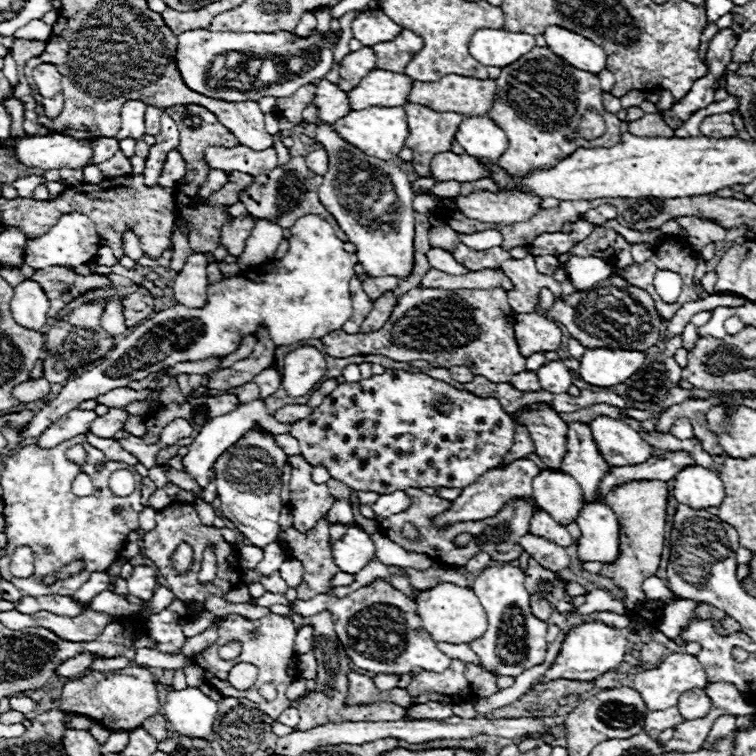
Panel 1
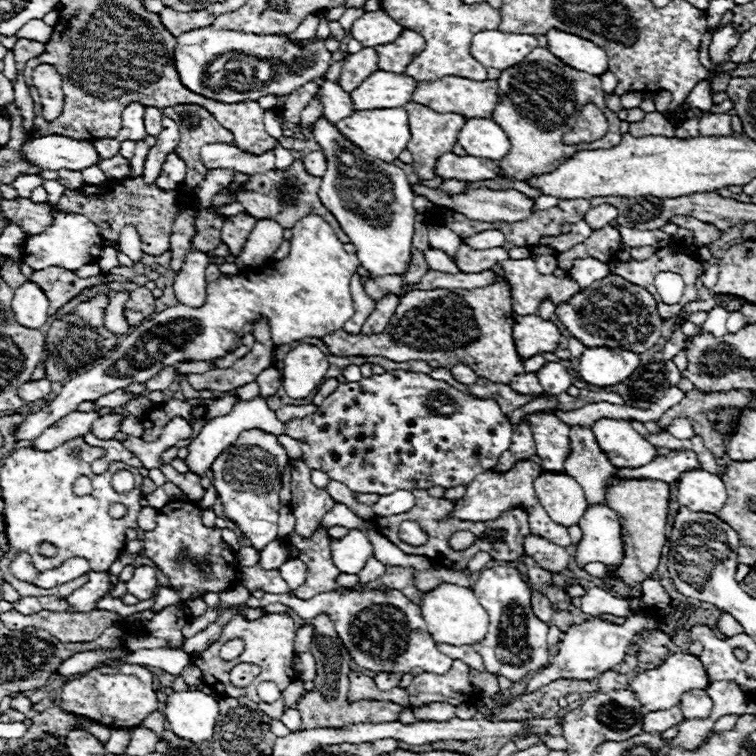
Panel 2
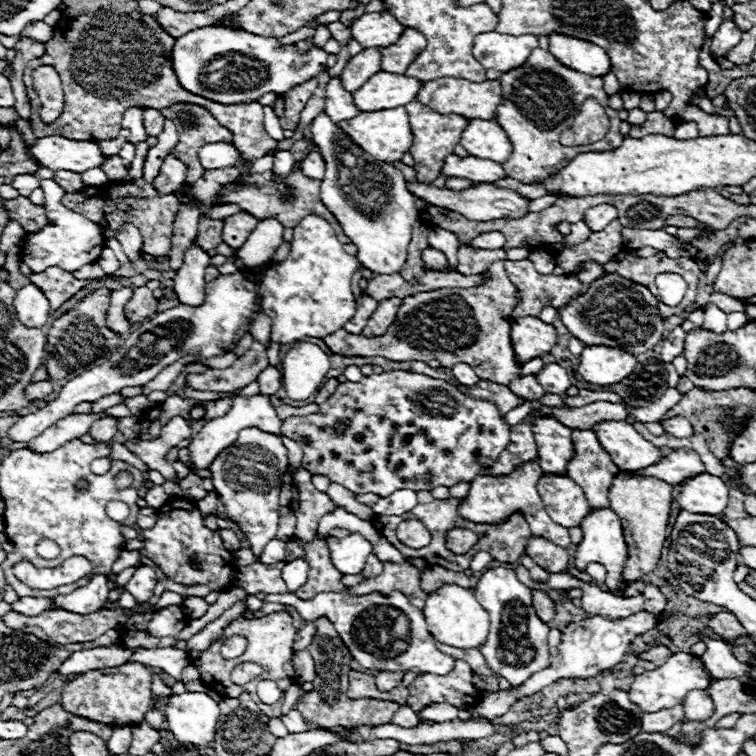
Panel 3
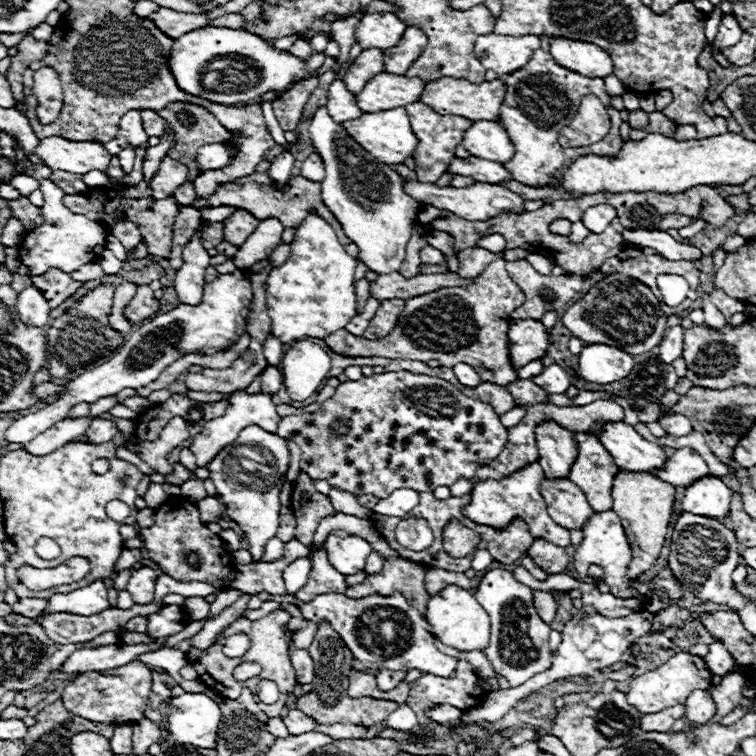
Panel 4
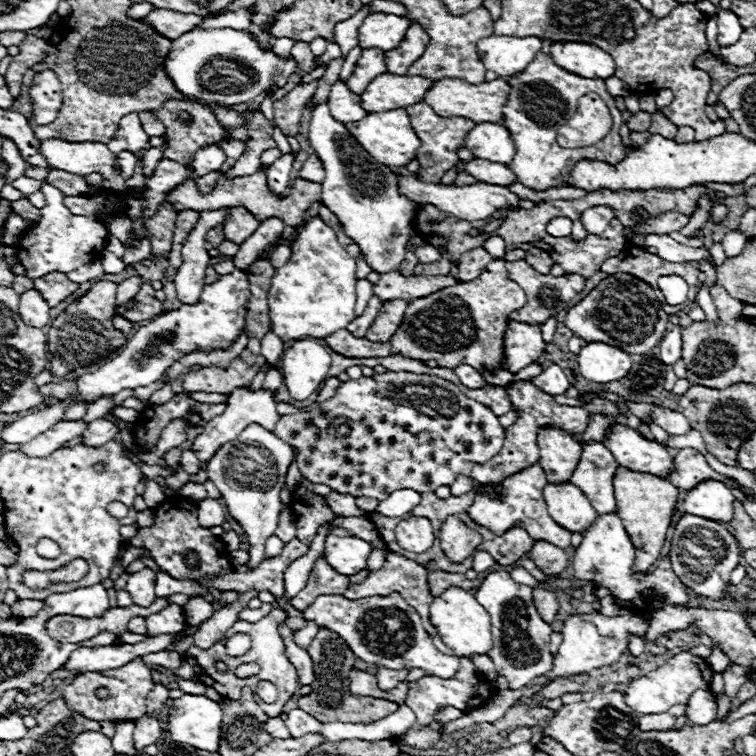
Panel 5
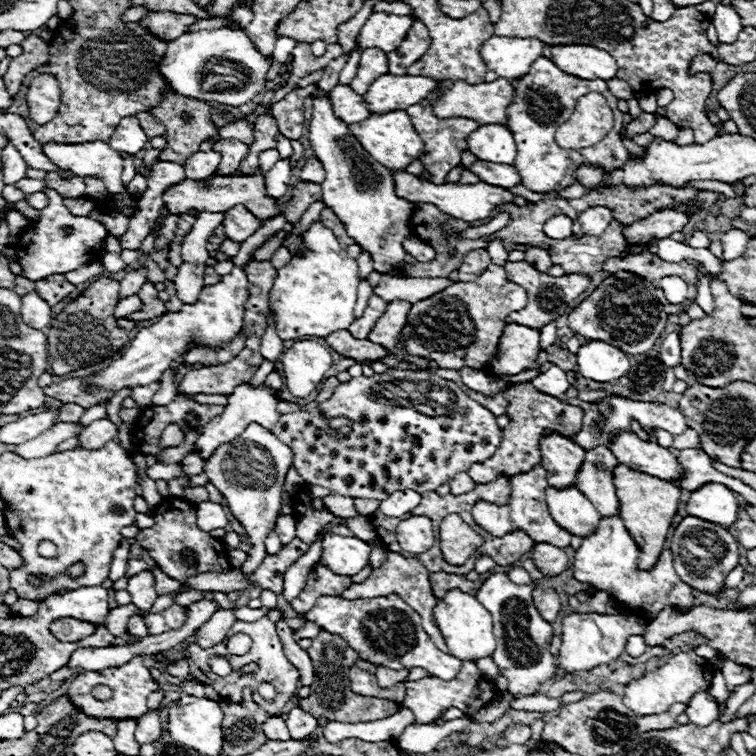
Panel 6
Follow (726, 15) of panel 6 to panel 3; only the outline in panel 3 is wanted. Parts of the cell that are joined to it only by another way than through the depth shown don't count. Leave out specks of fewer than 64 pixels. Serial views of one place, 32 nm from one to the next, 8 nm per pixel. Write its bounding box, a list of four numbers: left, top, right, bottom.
[710,20,742,60]

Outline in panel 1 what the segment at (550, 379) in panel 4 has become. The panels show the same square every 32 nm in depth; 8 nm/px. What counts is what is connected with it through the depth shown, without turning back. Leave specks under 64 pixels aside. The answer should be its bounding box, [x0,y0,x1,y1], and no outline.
[536,360,572,394]

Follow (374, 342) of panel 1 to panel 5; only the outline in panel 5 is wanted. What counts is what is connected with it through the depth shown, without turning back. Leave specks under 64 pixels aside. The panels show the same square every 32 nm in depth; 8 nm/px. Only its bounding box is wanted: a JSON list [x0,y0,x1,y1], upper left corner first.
[326,260,526,386]

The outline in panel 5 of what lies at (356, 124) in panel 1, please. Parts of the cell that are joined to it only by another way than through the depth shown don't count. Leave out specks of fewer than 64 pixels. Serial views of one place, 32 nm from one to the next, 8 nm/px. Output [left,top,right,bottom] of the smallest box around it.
[344,108,420,168]

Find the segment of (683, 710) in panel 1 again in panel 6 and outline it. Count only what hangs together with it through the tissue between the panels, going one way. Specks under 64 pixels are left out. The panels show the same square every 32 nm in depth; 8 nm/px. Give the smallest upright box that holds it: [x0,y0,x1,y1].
[686,692,718,726]

